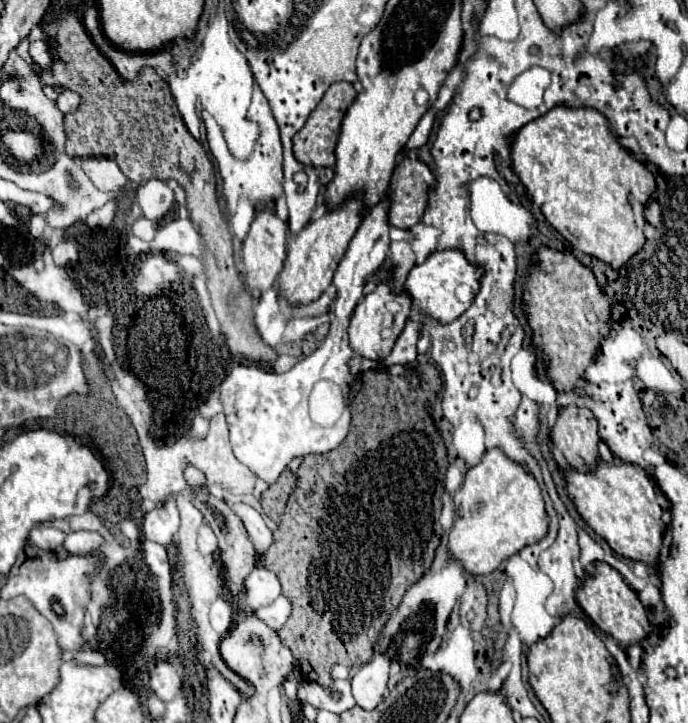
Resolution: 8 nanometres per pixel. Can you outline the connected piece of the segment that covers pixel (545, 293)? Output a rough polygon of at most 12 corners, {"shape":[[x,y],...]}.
{"shape":[[573,254],[525,274],[533,342],[559,392],[583,384],[613,298]]}

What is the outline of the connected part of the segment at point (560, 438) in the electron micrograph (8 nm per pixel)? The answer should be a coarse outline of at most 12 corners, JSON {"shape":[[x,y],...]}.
{"shape":[[587,408],[559,410],[557,448],[573,470],[599,458],[597,420]]}

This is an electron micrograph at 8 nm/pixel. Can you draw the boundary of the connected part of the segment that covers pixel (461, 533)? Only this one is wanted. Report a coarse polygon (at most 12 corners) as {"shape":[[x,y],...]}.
{"shape":[[487,450],[453,496],[449,550],[489,574],[549,530],[523,462]]}

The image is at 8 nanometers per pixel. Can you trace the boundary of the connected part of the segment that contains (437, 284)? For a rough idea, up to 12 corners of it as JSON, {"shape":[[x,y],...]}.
{"shape":[[439,250],[409,272],[405,290],[447,324],[473,304],[481,266]]}

